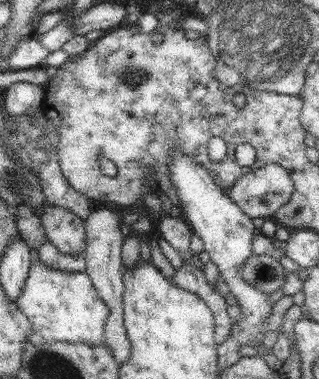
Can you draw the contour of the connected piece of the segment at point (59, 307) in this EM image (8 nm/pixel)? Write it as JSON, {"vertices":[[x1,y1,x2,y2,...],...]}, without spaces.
{"vertices":[[40,259,32,261,29,275,25,279,23,293,17,299,16,304,32,322,33,331,31,331,31,336,28,338,28,342,32,345,53,344,56,342,83,343,105,346,109,349,105,338,105,321,109,317,109,308,107,308,103,299,97,295,97,290,86,273,63,272,62,270,47,267]]}

